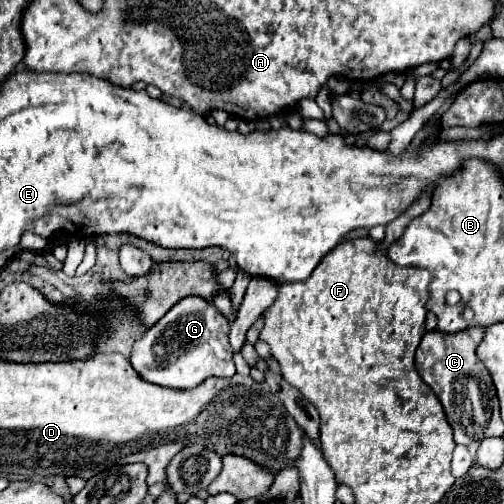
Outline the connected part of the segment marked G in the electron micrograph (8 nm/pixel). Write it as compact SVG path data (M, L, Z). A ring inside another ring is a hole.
M185 297L133 343L129 363L141 379L175 389L193 389L207 377L231 377L235 363L229 345L229 321L211 301Z

